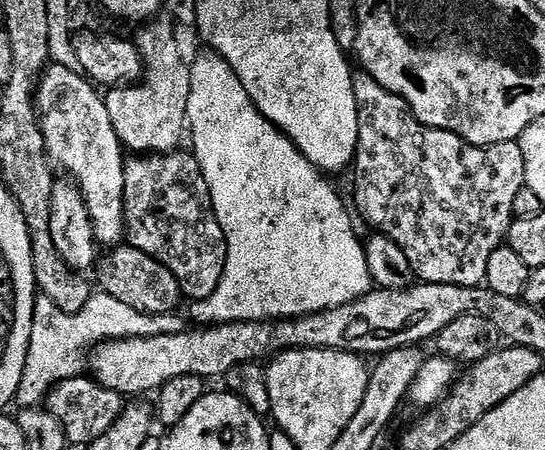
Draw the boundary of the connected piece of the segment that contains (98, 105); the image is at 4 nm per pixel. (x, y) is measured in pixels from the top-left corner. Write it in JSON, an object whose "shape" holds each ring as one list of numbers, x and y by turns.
{"shape":[[51,64,38,82,36,108,51,166,62,168,77,185,94,225,94,240,99,246,114,247,126,236,122,196,127,158,122,157,124,146,108,119,105,96,97,91,82,73]]}

